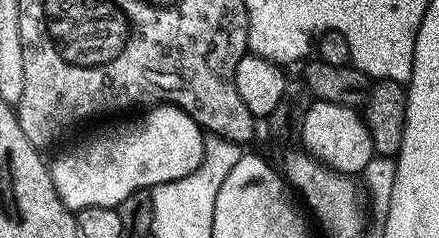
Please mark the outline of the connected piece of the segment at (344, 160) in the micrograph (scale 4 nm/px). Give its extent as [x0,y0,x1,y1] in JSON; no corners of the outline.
[300,100,375,175]

